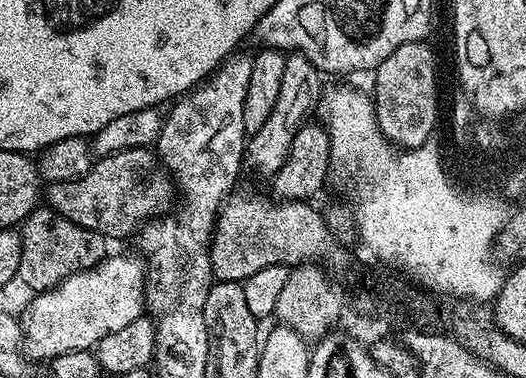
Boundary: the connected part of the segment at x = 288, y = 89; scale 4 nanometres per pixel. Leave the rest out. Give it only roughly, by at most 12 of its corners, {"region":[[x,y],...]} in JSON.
{"region":[[291,53],[273,113],[245,148],[274,177],[321,99],[321,73]]}

